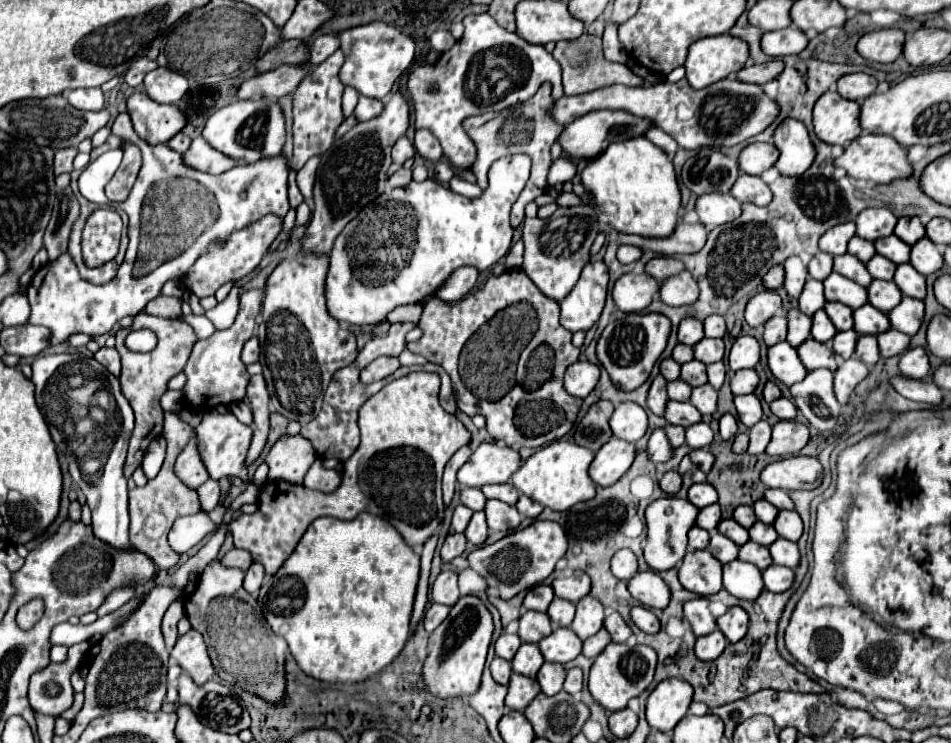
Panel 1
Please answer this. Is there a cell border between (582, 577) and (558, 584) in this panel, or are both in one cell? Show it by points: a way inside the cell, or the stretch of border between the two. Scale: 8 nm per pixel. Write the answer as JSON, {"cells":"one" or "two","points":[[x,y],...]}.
{"cells":"one","points":[[581,587]]}

